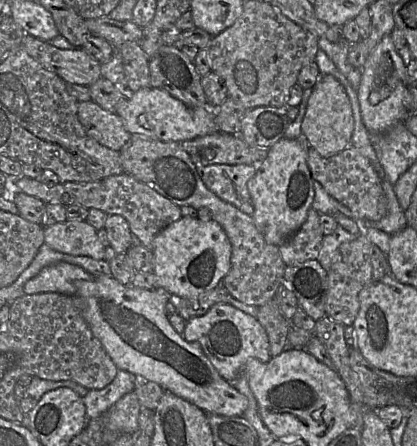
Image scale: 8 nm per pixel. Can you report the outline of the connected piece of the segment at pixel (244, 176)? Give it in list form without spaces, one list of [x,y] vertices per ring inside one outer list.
[[[213,164],[196,167],[202,181],[211,192],[243,213],[253,216],[254,207],[247,182],[255,175],[257,165]]]

